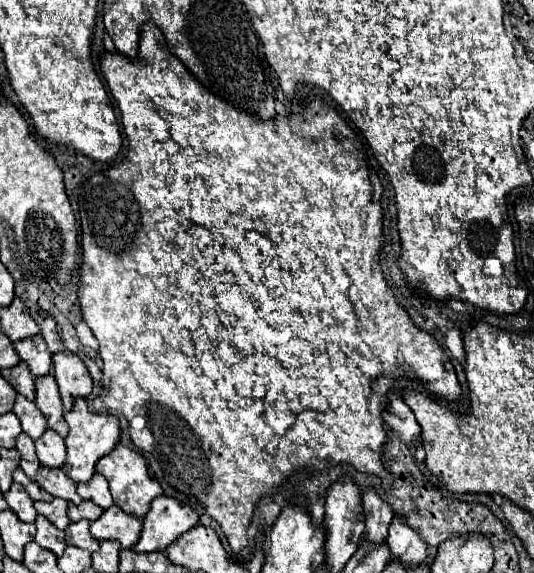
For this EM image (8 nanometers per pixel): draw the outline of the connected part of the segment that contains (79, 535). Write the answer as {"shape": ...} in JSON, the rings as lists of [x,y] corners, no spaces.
{"shape":[[[80,520],[80,522],[70,524],[66,528],[66,544],[74,544],[78,548],[96,552],[100,548],[100,544],[98,544],[96,538],[92,538],[88,528],[90,528],[90,520]]]}

